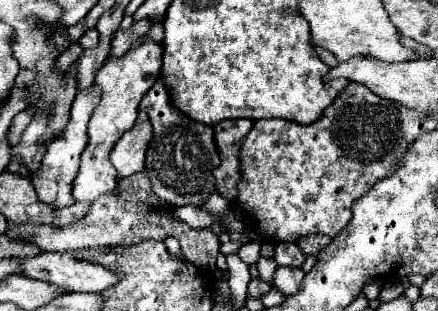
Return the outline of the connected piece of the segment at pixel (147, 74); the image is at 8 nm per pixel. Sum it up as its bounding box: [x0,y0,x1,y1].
[74,38,162,202]

